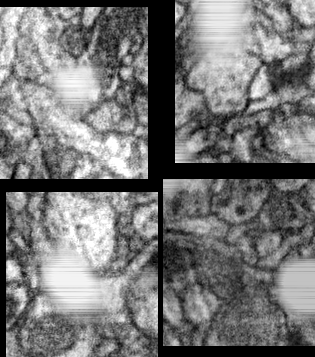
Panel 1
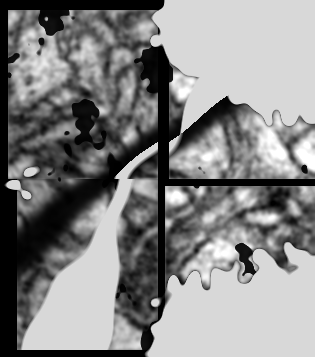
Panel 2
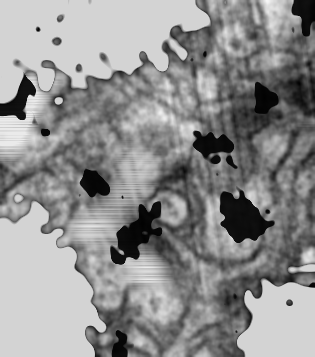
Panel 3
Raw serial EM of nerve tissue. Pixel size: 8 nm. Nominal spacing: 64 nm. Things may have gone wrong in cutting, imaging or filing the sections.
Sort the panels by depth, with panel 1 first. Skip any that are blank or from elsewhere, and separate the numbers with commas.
1, 3, 2

